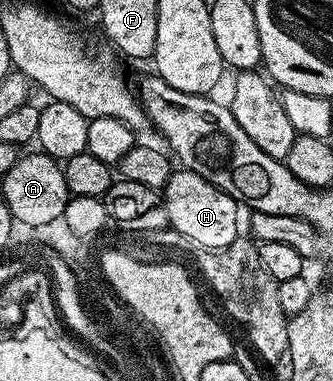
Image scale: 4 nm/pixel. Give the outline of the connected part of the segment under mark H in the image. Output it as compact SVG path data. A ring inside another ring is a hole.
M179 168L167 181L162 191L163 204L167 207L167 221L170 229L187 236L191 244L208 250L223 249L240 237L239 206L224 190L219 190L209 180L186 168Z

